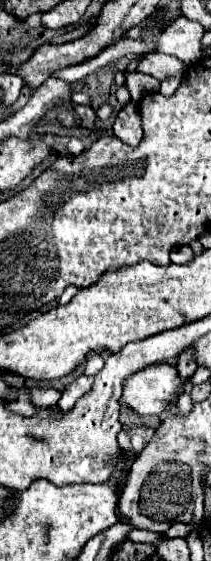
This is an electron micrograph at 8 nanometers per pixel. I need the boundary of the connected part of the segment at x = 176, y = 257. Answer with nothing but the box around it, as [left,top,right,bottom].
[171,246,193,264]

